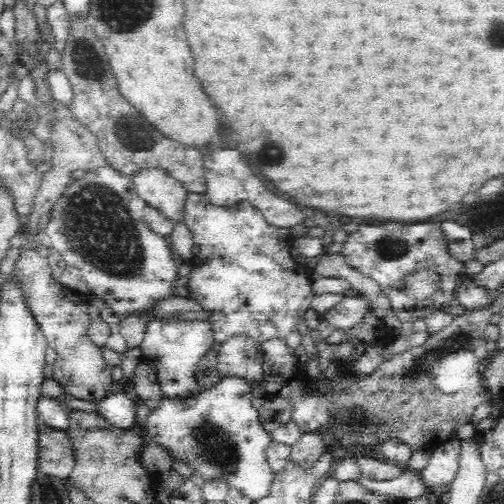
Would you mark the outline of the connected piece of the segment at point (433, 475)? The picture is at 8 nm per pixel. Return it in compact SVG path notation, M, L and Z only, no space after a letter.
M455 437L433 447L428 464L420 472L425 486L450 486L459 469L460 453L461 440Z

